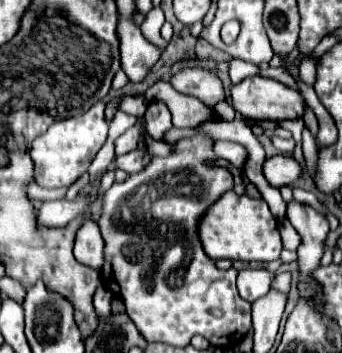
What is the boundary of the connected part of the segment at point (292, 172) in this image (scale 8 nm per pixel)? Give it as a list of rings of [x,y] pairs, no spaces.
[[[276,155],[272,159],[266,159],[262,171],[272,187],[290,185],[300,177],[300,165],[286,155]]]

